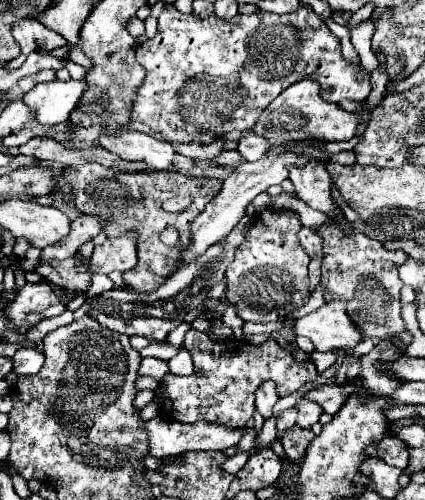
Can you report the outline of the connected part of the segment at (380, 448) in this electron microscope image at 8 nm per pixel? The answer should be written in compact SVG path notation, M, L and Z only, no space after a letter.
M386 437L380 443L372 443L370 447L366 447L366 455L368 457L380 457L384 461L390 459L390 463L394 461L394 467L398 467L398 469L406 469L408 467L406 443L396 439L396 437Z

